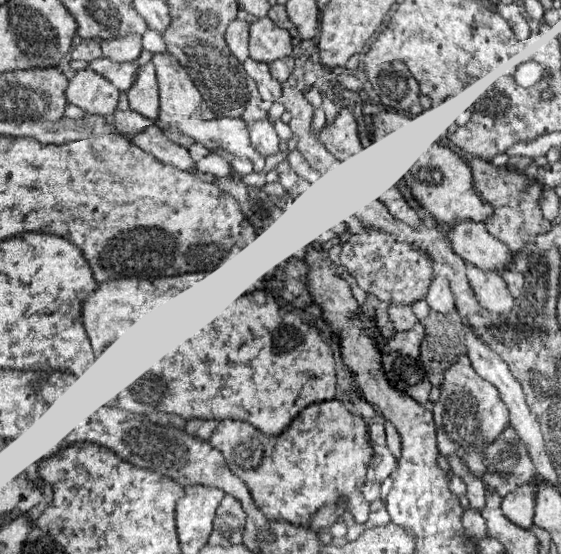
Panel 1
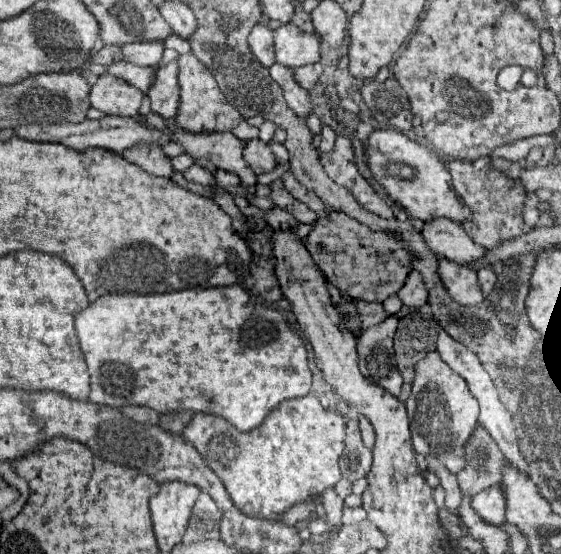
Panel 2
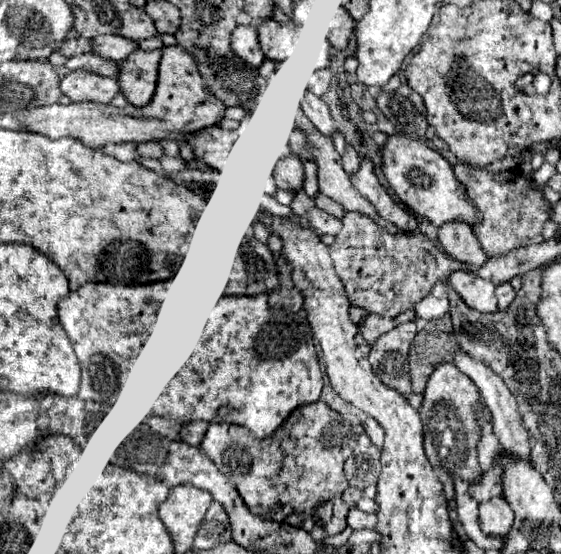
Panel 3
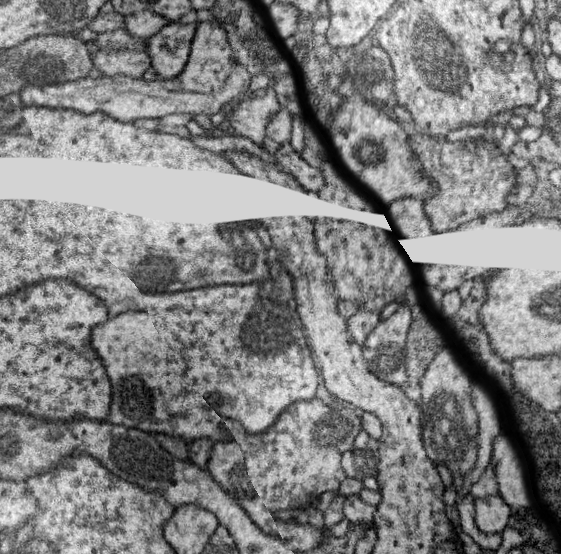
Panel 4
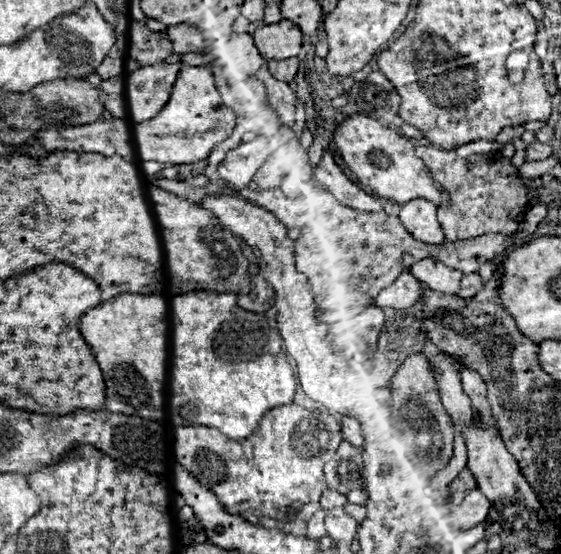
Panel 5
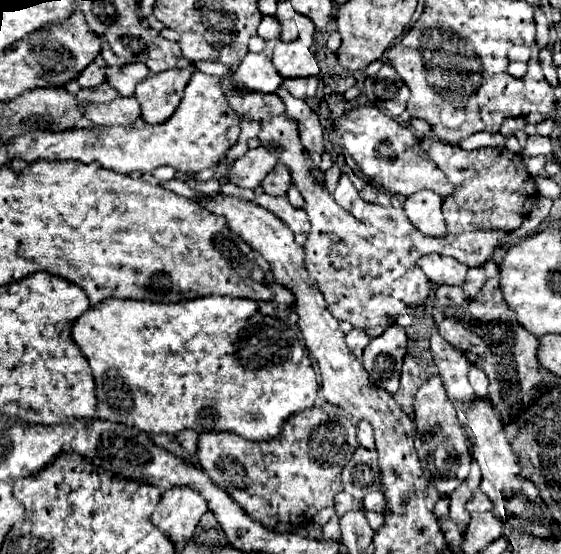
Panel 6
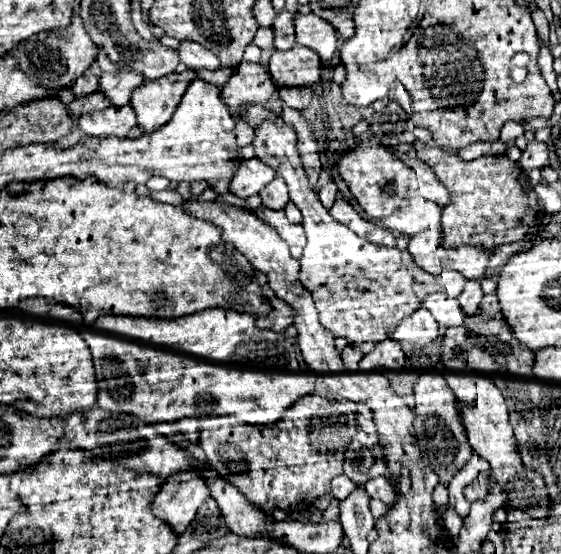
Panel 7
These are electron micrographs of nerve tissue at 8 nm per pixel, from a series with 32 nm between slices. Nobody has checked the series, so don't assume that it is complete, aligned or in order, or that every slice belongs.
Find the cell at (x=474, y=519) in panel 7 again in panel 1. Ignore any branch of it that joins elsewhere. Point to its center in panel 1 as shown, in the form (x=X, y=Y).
(x=519, y=506)

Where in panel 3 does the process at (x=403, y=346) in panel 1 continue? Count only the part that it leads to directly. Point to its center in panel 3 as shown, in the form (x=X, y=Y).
(x=389, y=358)

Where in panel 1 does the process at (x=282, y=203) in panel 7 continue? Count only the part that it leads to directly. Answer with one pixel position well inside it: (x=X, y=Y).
(x=263, y=136)

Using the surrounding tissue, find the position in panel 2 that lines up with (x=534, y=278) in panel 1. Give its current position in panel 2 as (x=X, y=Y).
(x=509, y=274)

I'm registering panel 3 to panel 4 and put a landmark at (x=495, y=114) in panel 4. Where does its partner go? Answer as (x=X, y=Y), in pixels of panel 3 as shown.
(x=530, y=144)

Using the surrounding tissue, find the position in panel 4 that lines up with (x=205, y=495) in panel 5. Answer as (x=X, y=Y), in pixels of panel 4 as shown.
(x=239, y=515)

